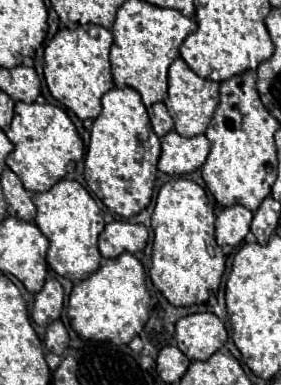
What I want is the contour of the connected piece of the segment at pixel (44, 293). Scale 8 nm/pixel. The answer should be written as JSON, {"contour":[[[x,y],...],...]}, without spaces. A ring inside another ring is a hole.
{"contour":[[[47,279],[43,289],[35,295],[31,317],[37,325],[45,327],[61,315],[61,309],[63,309],[63,287],[57,279]]]}

